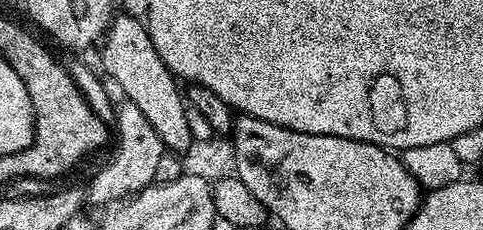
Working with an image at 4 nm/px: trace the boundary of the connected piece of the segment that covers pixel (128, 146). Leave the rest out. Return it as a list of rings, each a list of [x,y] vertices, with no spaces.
[[[124,101],[123,107],[119,110],[119,115],[113,122],[113,130],[119,133],[119,143],[115,146],[115,159],[100,172],[95,178],[95,183],[89,190],[89,198],[98,204],[111,204],[116,200],[122,200],[130,195],[143,190],[155,182],[157,176],[157,163],[161,161],[161,156],[165,152],[165,147],[161,136],[153,130],[153,124],[145,120],[145,112],[137,108],[137,104]]]

